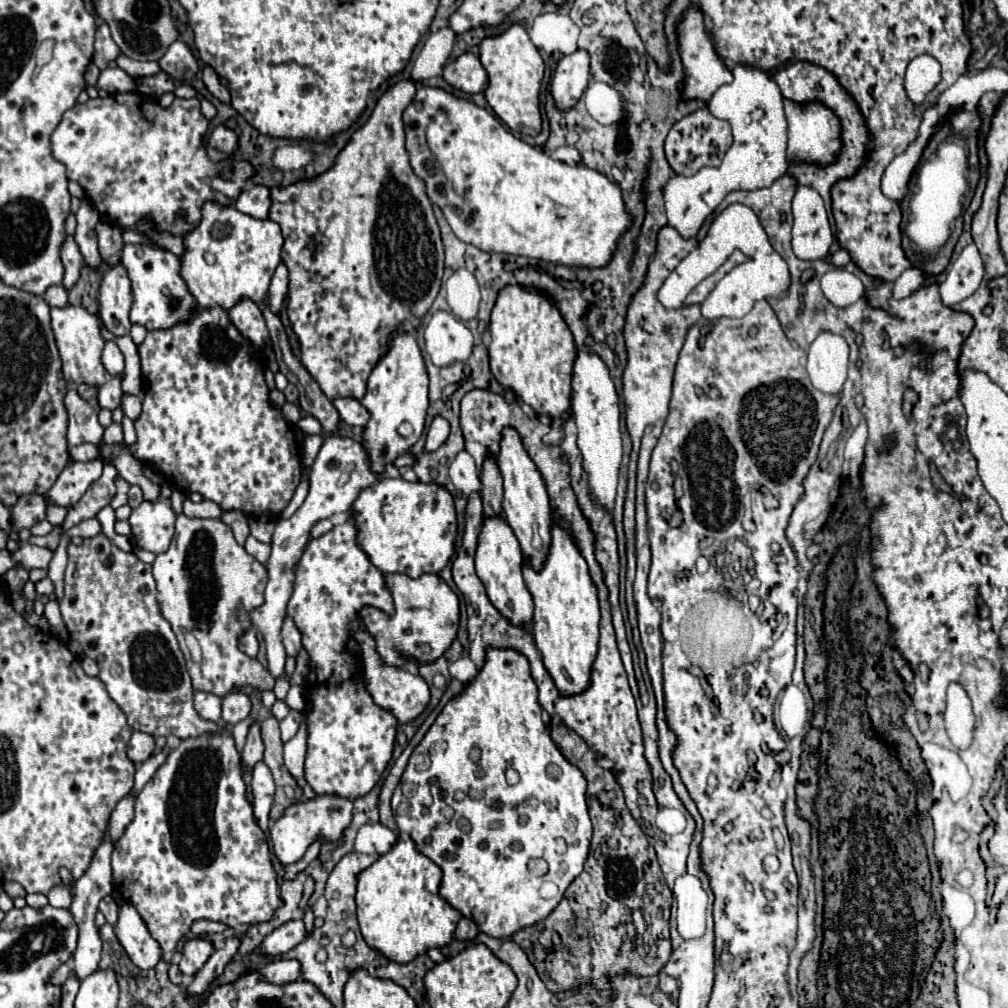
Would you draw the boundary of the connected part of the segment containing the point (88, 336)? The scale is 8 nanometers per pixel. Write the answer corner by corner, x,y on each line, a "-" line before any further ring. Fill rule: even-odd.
51,307
51,325
55,333
55,343
63,361
63,375
71,383
91,383
103,385
105,383
105,369
101,367
101,347
103,337
99,333
99,321
93,313
83,307

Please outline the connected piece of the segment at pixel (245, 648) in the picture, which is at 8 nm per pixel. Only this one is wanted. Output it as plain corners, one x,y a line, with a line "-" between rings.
247,629
247,631
239,637
239,649
241,649
243,653
247,653
249,657
255,657
255,655
257,655
259,643
257,643
257,637
253,635
253,629

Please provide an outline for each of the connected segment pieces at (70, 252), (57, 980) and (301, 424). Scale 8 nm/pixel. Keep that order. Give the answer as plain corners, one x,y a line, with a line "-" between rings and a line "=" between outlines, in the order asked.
69,235
63,243
63,249
61,249
61,261
65,265
65,277
63,277
63,287
65,289
71,289
77,281
79,281
79,275
81,275
81,267
83,267
83,255
75,243
75,239
=
63,963
61,967
57,967
57,969
53,971
53,975
51,975
51,983
55,983
55,985
63,985
63,981
65,981
69,975
73,975
73,971
71,971
71,967
69,967
67,963
=
313,416
303,417
297,423
297,427
307,433
307,435
321,434
321,425
317,423
317,419
313,419

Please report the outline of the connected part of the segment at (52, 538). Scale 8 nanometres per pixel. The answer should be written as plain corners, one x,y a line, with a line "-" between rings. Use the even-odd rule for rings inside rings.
55,527
53,533
49,533
49,535
45,535
45,537
31,537
29,541
31,541
33,545
45,547
45,549
49,549
49,551
55,551
57,545
59,545
59,531
61,531
61,529

